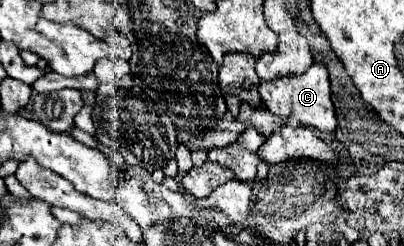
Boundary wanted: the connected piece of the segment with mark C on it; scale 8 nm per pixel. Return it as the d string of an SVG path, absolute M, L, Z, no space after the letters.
M314 63L304 75L300 77L282 77L276 79L272 83L260 83L258 87L262 105L272 111L274 115L282 117L282 119L296 119L300 125L306 127L314 127L318 131L324 133L332 133L336 131L336 113L334 113L334 105L330 99L330 81L328 81L328 71L322 63Z

